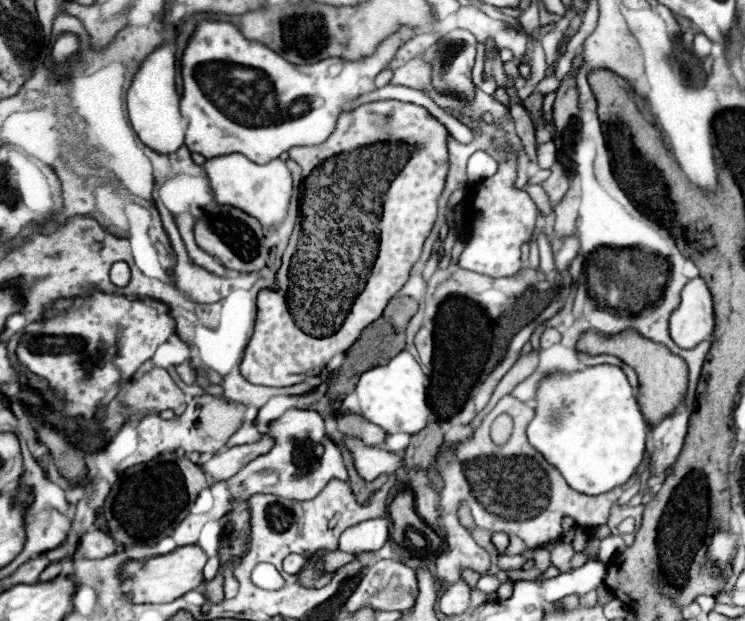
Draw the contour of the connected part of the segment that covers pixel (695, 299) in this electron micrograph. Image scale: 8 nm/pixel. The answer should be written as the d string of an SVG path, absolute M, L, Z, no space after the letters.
M702 278L690 280L682 290L682 302L670 316L670 336L680 348L694 348L712 336L712 296Z

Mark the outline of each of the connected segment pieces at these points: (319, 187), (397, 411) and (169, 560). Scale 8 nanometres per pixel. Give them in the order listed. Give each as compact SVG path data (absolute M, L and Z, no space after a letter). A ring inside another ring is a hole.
M400 100L360 104L352 112L342 112L340 116L336 130L326 142L290 148L290 158L300 164L306 176L300 204L302 236L288 274L278 272L276 276L276 292L262 290L258 294L254 334L246 346L244 362L240 364L242 376L252 384L292 386L304 378L320 375L320 370L334 354L346 352L354 340L358 340L360 332L382 316L388 300L408 280L408 272L418 260L422 244L436 222L438 196L446 182L448 130L426 108ZM366 208L376 210L370 214L376 214L378 222L362 228L362 210Z
M402 350L386 366L370 368L360 376L360 382L356 386L360 412L370 422L384 428L388 434L418 434L428 424L428 416L432 414L426 400L426 384L428 376L422 372L416 358L408 350Z
M182 546L174 550L172 554L150 558L146 562L128 562L124 566L124 578L130 584L130 598L136 604L164 604L164 602L174 602L176 598L184 596L186 592L198 588L204 584L204 564L208 556L200 546Z

